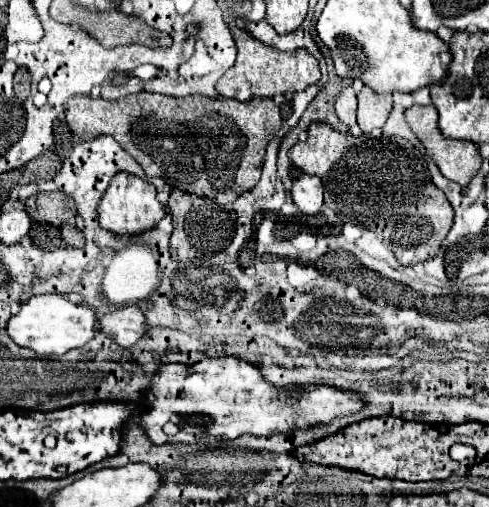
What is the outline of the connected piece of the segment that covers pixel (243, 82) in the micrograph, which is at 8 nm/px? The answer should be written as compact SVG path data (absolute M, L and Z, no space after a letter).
M237 26L231 28L233 38L237 42L237 62L225 76L217 82L217 92L225 98L235 98L239 102L247 102L251 98L273 98L285 92L301 92L311 84L319 82L319 64L309 52L295 50L295 52L279 52L259 40L255 40L249 32L239 30Z

